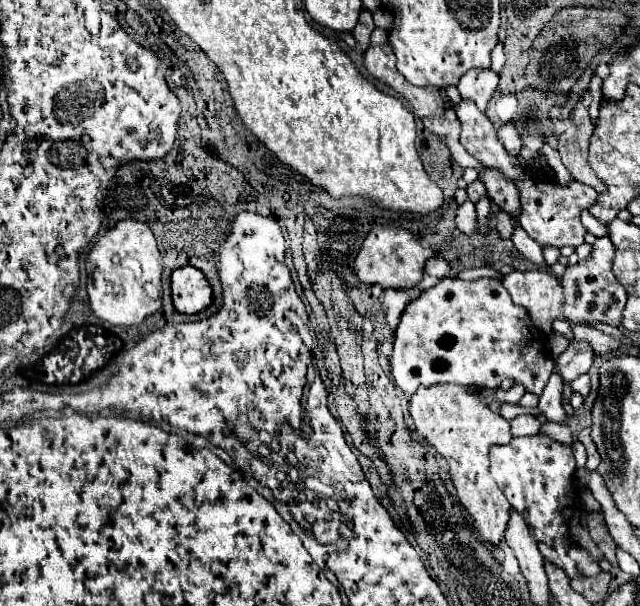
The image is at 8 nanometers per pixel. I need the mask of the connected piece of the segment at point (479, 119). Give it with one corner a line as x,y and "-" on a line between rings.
462,98
454,108
462,124
460,144
484,166
496,168
506,180
512,180
516,184
522,178
524,170
518,158
510,156
504,144
498,140
496,130
490,124
488,116
476,108
474,100

